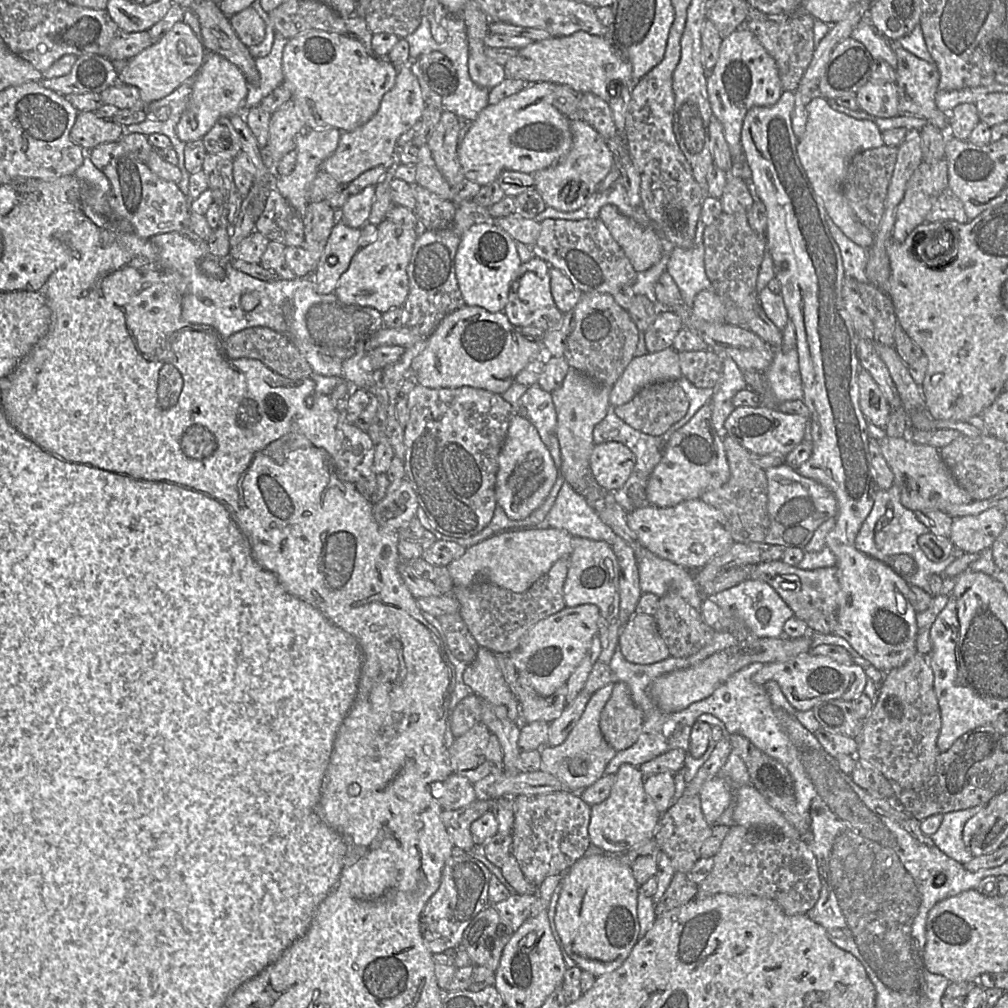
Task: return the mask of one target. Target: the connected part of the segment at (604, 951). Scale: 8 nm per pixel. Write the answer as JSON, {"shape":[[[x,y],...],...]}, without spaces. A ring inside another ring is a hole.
{"shape":[[[584,855],[564,873],[559,883],[559,889],[550,925],[561,947],[567,968],[578,967],[596,978],[617,969],[629,956],[640,938],[637,917],[639,885],[631,868],[622,862],[618,855]]]}

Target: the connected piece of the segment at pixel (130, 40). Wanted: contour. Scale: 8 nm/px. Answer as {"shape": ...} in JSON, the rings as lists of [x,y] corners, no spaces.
{"shape":[[[118,30],[106,49],[111,61],[128,61],[152,44],[148,31],[125,32]]]}

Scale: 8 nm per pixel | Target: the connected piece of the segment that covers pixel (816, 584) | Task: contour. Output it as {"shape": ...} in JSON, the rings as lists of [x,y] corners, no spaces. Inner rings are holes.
{"shape":[[[781,560],[768,561],[752,567],[749,578],[769,584],[793,611],[793,617],[807,622],[815,612],[837,613],[840,585],[836,566],[805,570]]]}

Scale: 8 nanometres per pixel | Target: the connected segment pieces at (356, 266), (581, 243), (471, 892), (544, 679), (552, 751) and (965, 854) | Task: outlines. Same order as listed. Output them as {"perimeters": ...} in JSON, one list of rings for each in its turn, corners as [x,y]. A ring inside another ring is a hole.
{"perimeters":[[[[389,219],[383,220],[377,225],[377,237],[375,241],[357,251],[348,269],[339,278],[334,290],[337,299],[346,305],[371,307],[381,314],[393,308],[403,306],[409,292],[407,266],[417,238],[418,233],[415,229],[395,223]]],[[[545,219],[539,224],[539,235],[531,247],[534,256],[559,269],[583,294],[614,295],[622,287],[633,285],[636,271],[600,219]]],[[[455,850],[446,861],[437,891],[430,897],[420,916],[420,930],[432,954],[460,945],[464,930],[473,918],[490,906],[488,899],[491,871],[473,851]]],[[[594,604],[565,607],[532,626],[508,655],[534,691],[548,697],[564,686],[598,633],[599,608]]],[[[610,683],[590,696],[583,714],[562,744],[540,749],[540,770],[557,778],[571,792],[580,792],[605,776],[608,763],[617,753],[604,739],[599,726],[601,711],[612,690],[613,683]]],[[[986,804],[944,814],[939,829],[931,836],[935,845],[947,856],[964,864],[975,856],[963,841],[966,822],[980,812]]]]}

